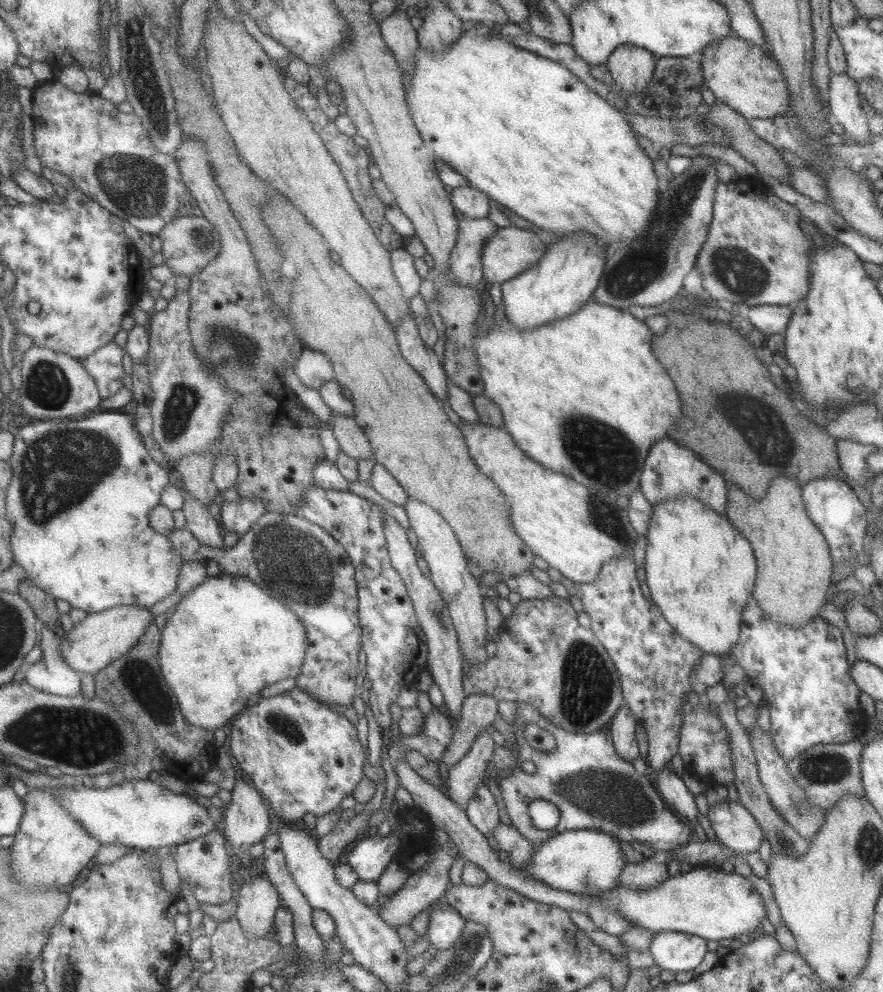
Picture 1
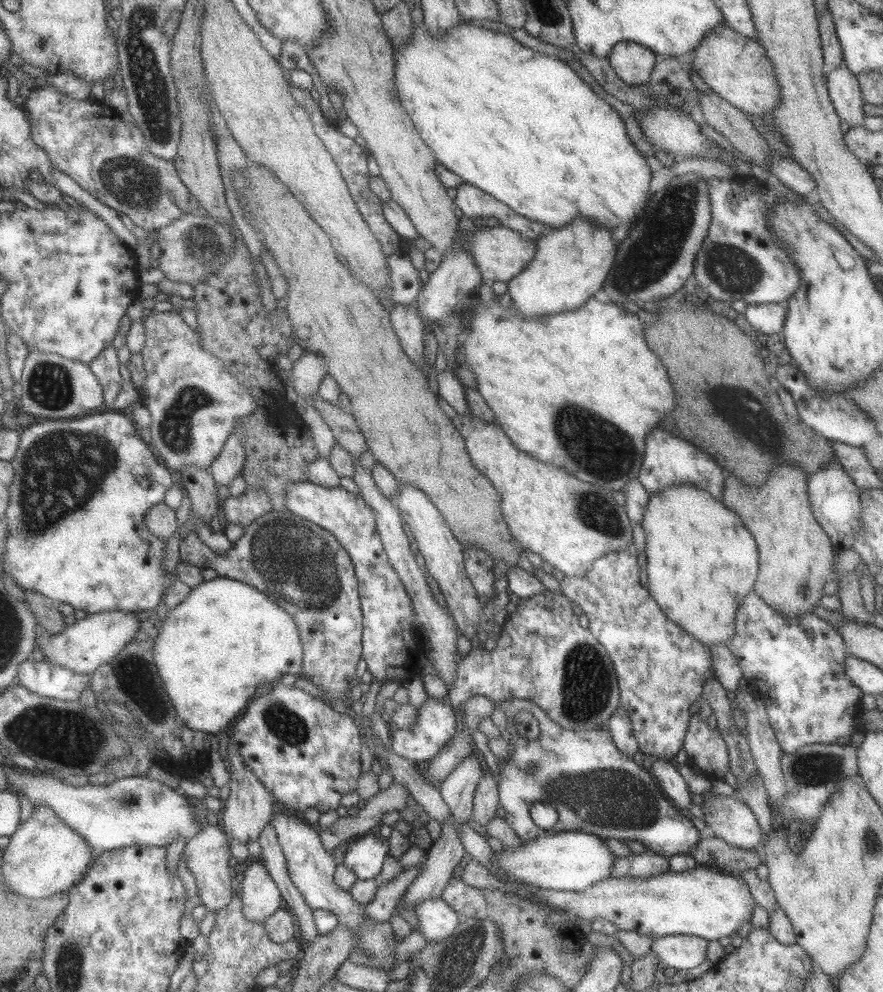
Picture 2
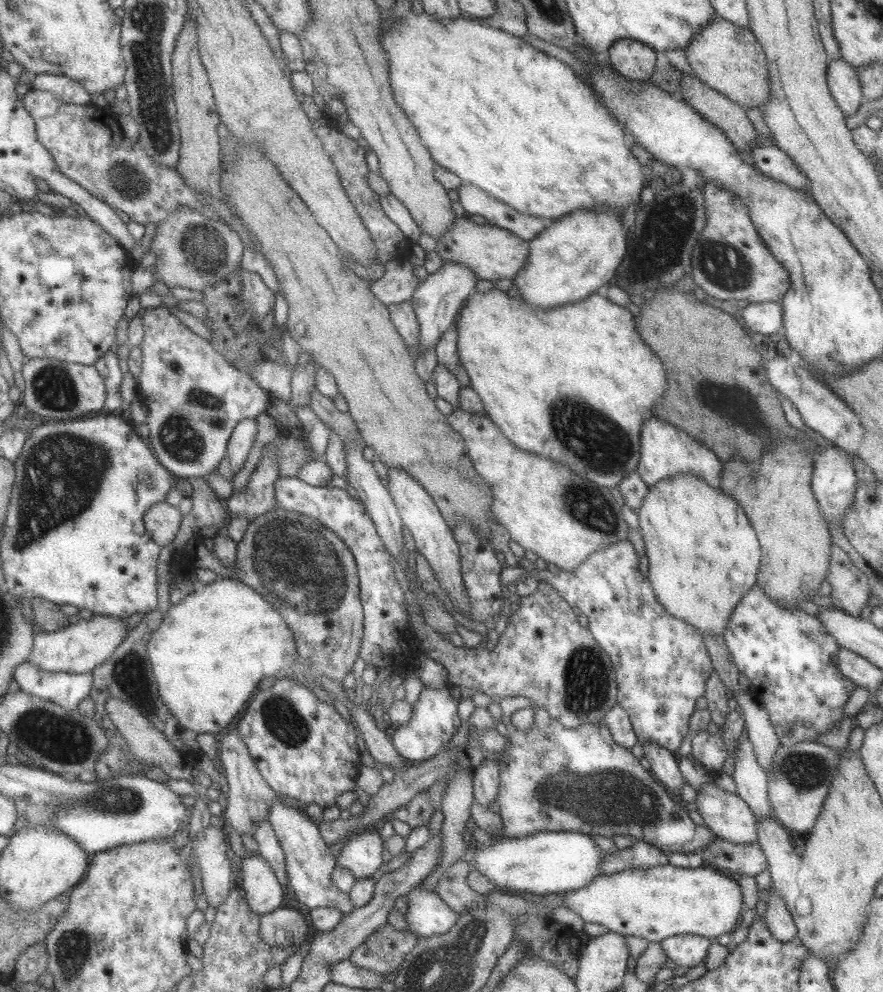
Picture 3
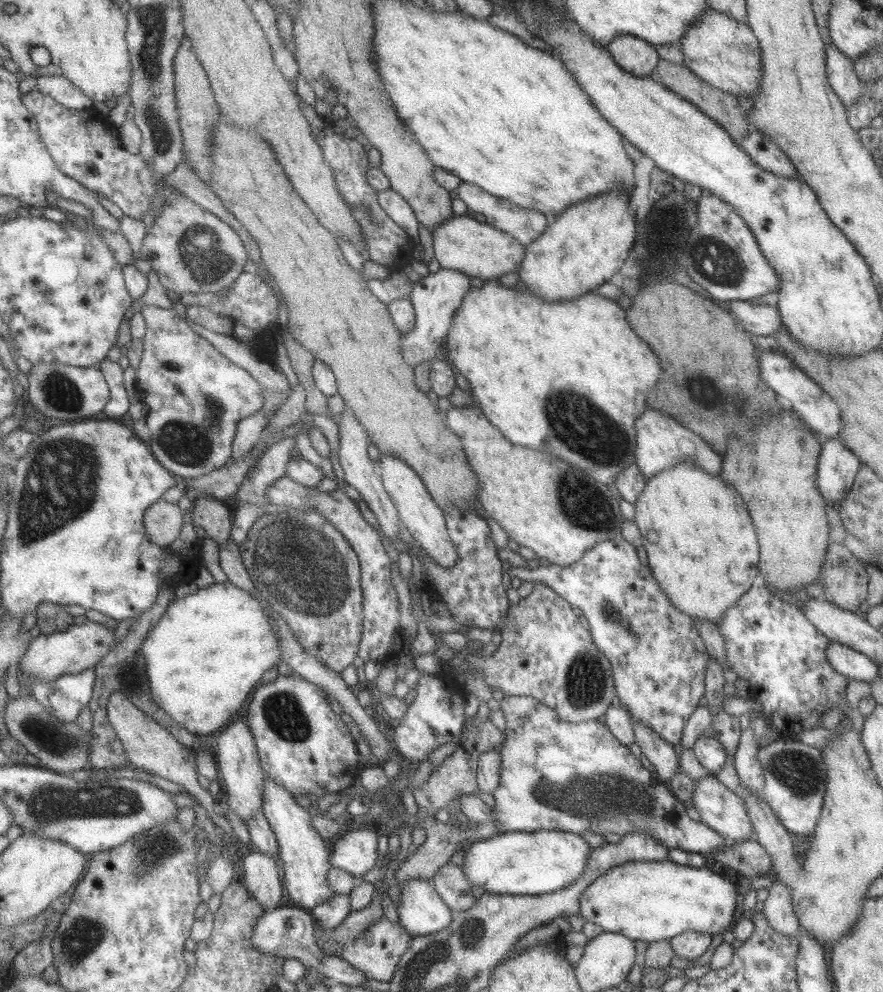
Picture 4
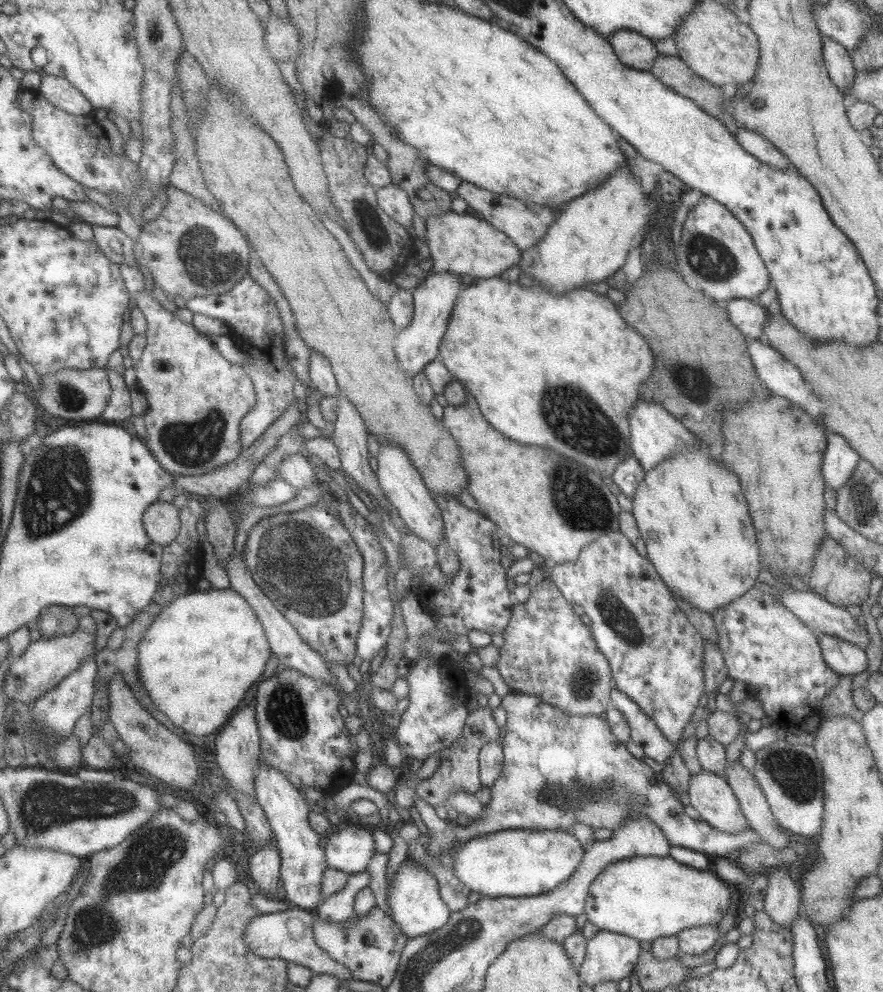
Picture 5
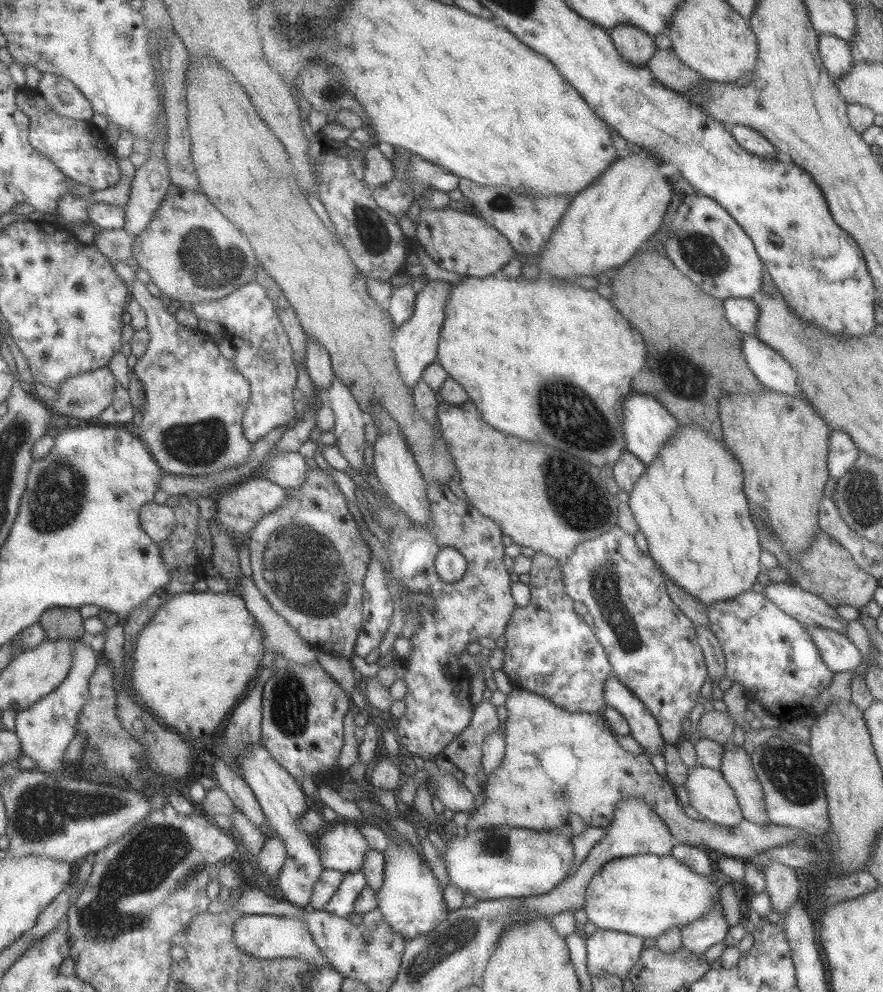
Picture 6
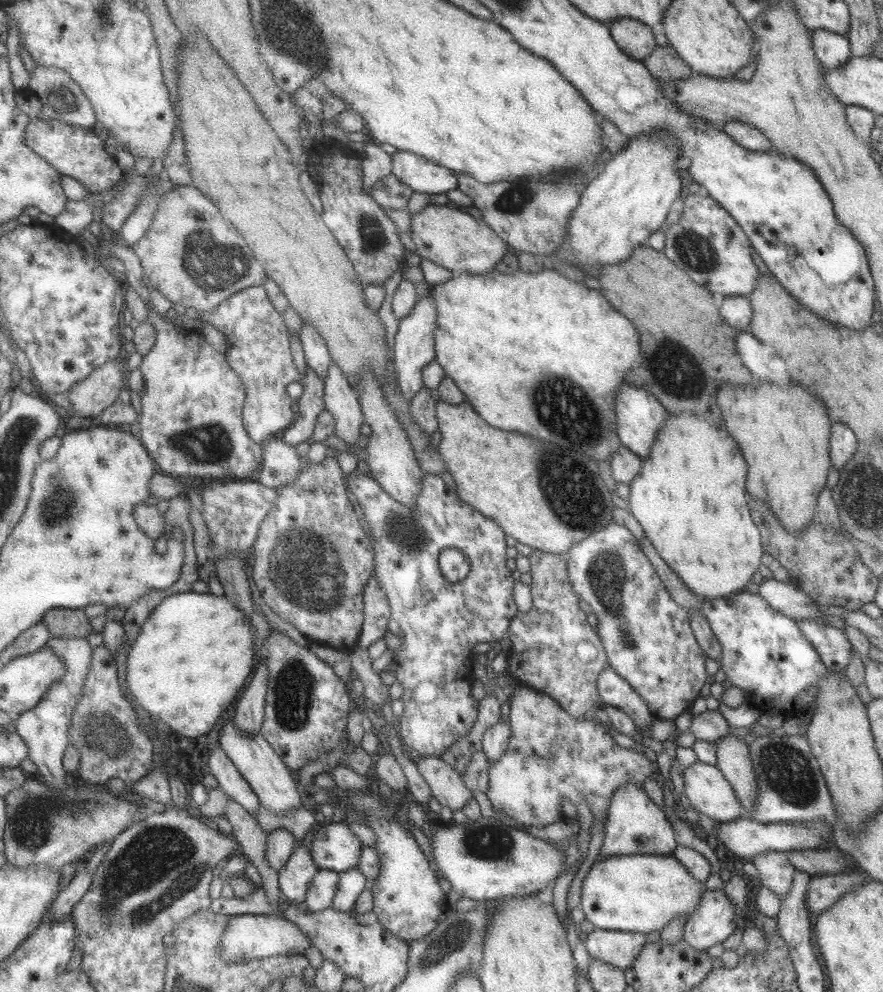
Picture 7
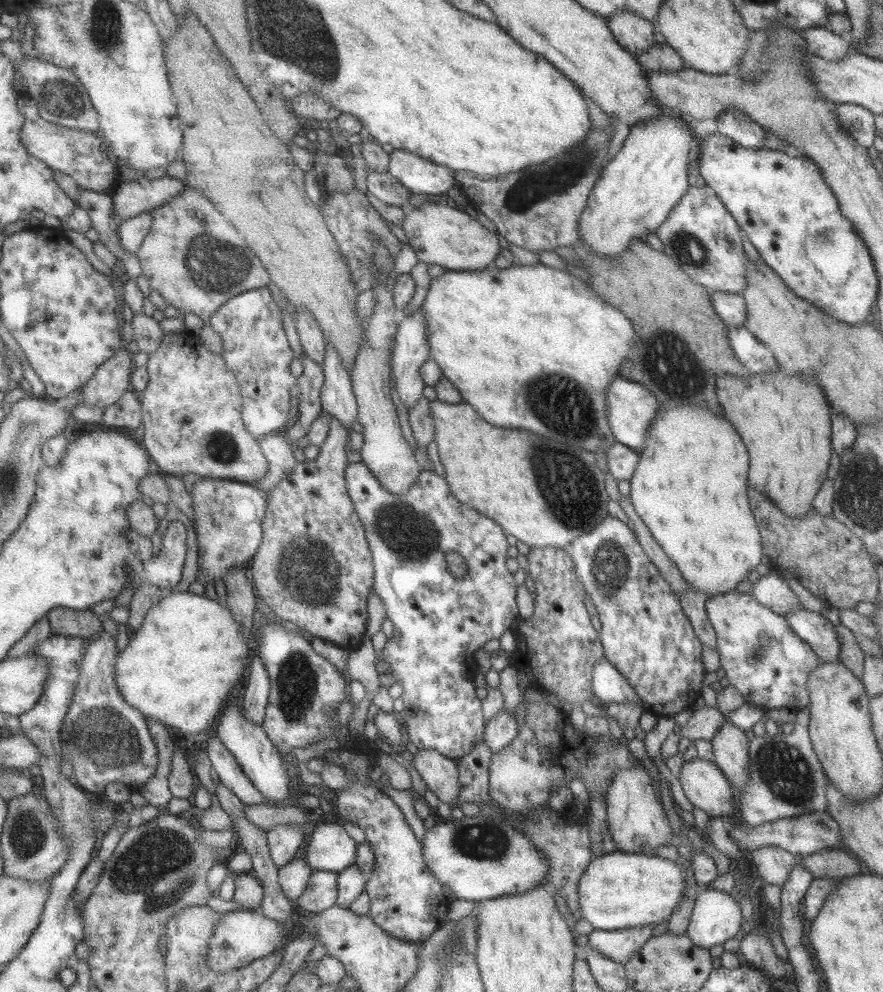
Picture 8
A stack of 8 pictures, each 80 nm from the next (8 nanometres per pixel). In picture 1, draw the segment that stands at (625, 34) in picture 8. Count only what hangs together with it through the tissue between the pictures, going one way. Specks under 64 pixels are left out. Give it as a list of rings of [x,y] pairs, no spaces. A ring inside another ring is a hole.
[[[621,44],[604,62],[620,92],[637,94],[655,77],[653,53],[631,44]]]

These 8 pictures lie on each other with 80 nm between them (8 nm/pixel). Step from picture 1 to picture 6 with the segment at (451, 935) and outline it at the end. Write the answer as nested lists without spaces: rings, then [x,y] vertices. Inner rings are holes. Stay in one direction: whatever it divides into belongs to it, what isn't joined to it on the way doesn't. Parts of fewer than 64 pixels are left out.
[[[377,821],[376,825],[383,828],[387,838],[387,848],[383,851],[383,885],[375,893],[376,907],[385,924],[398,932],[404,939],[412,939],[433,931],[443,920],[447,919],[448,909],[443,901],[442,886],[436,880],[433,872],[422,860],[422,856],[415,855],[413,847],[407,842],[398,845],[386,830],[385,821]]]

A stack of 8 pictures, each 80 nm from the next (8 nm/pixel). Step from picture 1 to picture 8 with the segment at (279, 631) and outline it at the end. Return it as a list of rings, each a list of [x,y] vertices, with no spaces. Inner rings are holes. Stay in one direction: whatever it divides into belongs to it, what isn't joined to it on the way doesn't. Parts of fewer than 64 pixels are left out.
[[[174,589],[174,593],[166,596],[157,606],[154,606],[148,613],[142,628],[135,634],[128,645],[118,655],[118,680],[122,693],[127,700],[131,700],[131,704],[135,704],[135,708],[139,708],[143,714],[163,722],[169,727],[177,728],[179,731],[189,734],[201,734],[203,730],[209,730],[213,726],[213,722],[217,720],[217,716],[227,707],[229,695],[237,688],[243,680],[243,673],[246,671],[247,665],[250,663],[250,657],[253,655],[249,640],[243,636],[242,624],[235,618],[234,612],[226,604],[219,604],[215,597],[211,594],[198,595],[193,591],[181,592]]]

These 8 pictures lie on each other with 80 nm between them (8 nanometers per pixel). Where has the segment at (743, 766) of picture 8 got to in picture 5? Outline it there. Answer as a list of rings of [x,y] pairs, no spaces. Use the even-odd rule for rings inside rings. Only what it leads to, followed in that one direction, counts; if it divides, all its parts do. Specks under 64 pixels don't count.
[[[739,763],[726,765],[722,773],[734,792],[748,826],[773,850],[784,850],[788,843],[787,832],[776,823],[766,798],[756,780]]]

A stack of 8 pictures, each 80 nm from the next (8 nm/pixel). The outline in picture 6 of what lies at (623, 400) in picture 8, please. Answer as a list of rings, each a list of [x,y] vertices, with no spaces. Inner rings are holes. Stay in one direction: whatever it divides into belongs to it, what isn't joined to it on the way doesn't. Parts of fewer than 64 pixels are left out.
[[[629,393],[622,404],[621,416],[626,450],[636,456],[644,466],[649,466],[655,460],[663,445],[670,439],[670,436],[674,435],[677,426],[679,426],[677,420],[666,411],[666,408],[657,399],[645,394]]]

